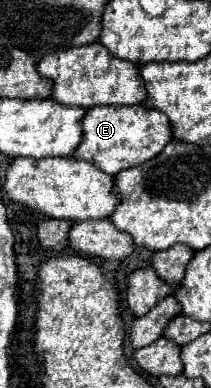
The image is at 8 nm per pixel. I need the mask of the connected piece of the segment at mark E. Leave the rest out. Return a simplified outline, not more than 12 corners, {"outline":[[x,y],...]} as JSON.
{"outline":[[94,106],[76,160],[102,172],[154,158],[172,140],[164,112]]}

